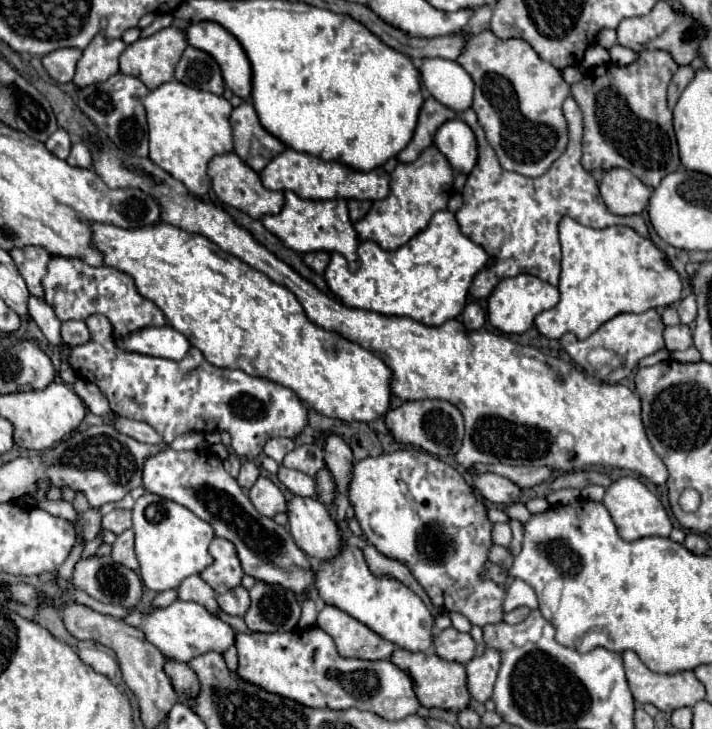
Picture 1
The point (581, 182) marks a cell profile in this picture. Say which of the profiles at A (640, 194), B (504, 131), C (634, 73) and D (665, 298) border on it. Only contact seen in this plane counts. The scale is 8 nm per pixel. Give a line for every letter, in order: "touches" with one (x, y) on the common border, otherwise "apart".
A: touches (611, 210)
B: touches (496, 152)
C: touches (582, 133)
D: touches (593, 227)

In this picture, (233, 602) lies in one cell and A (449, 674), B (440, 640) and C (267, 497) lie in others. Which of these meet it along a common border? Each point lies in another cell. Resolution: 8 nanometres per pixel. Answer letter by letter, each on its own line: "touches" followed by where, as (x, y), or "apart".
A: apart
B: apart
C: apart

